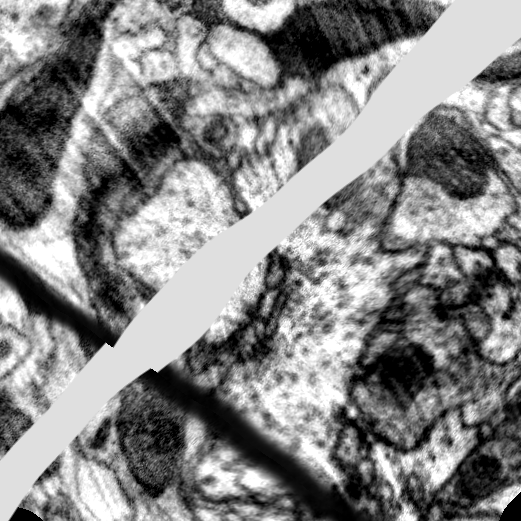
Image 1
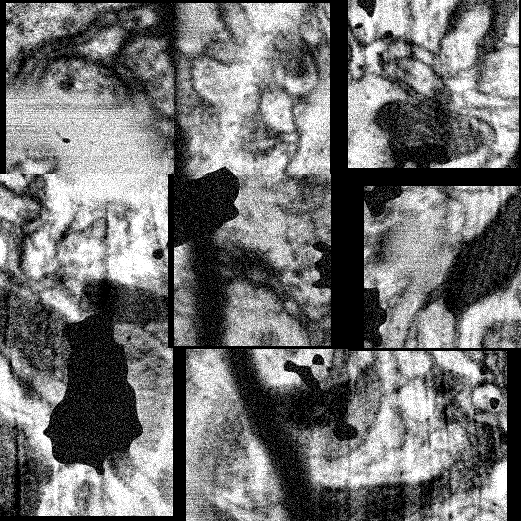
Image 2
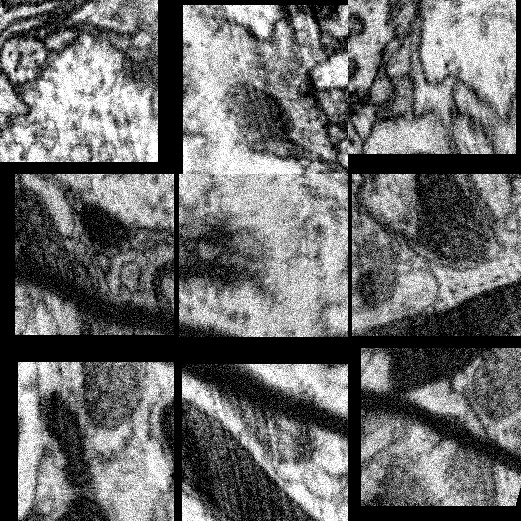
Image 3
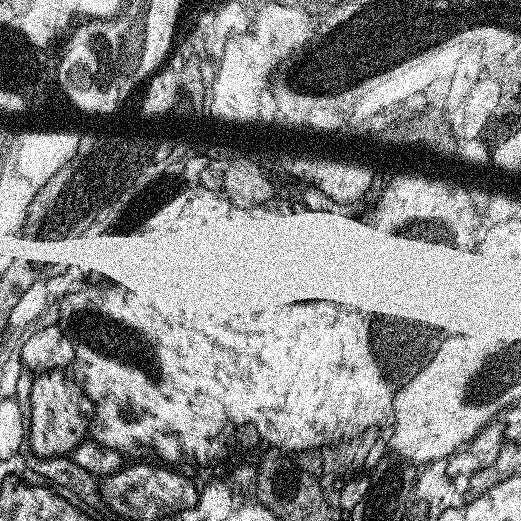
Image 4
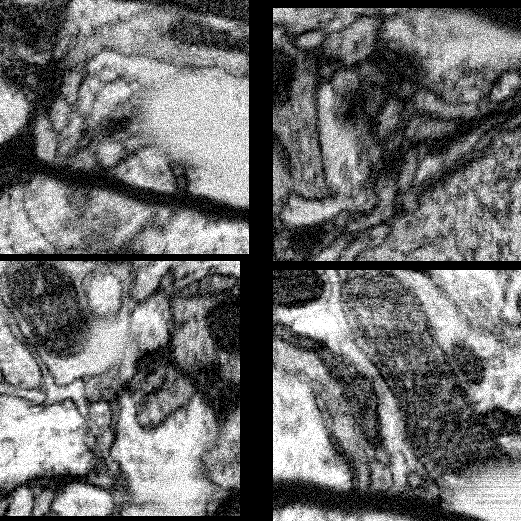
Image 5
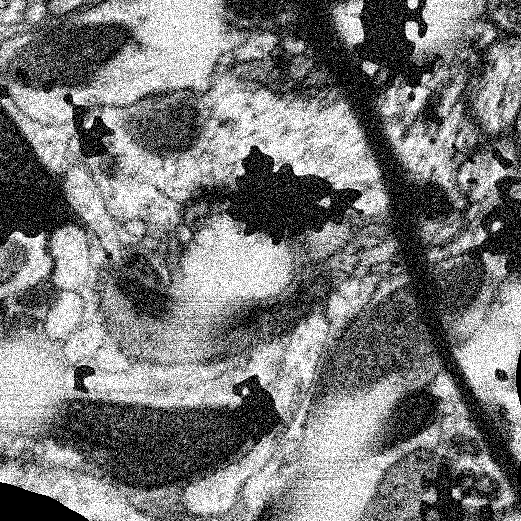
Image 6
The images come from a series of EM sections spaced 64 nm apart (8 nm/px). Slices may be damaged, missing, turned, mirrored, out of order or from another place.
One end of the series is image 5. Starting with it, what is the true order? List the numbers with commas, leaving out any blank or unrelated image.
5, 3, 1, 2, 6, 4

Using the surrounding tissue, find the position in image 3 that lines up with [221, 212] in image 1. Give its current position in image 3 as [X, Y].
[277, 371]

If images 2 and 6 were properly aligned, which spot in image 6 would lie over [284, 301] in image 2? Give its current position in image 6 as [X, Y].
[187, 228]

